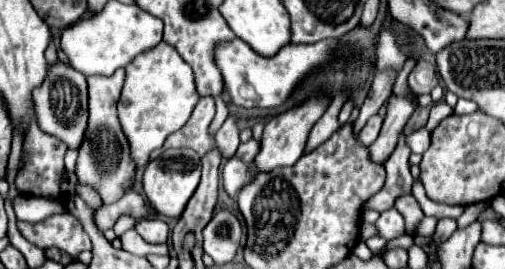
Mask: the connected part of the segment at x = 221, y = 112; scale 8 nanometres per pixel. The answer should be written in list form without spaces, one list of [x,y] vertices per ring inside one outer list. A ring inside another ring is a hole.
[[[221,95],[213,96],[213,98],[215,99],[216,114],[209,127],[209,133],[212,137],[215,136],[216,132],[220,129],[229,115],[228,108],[225,103],[223,103]]]

